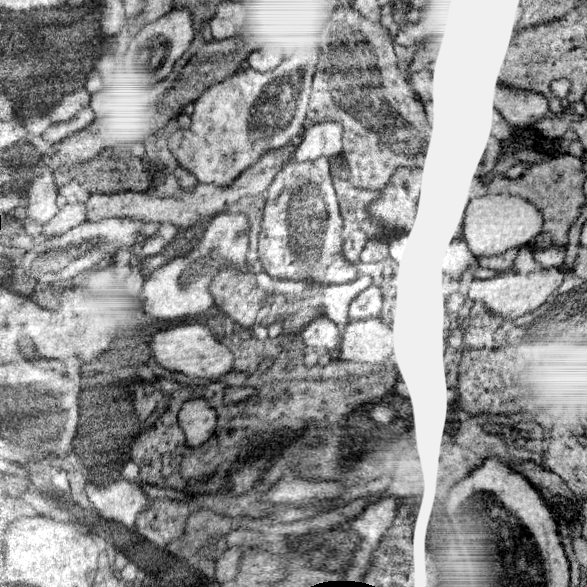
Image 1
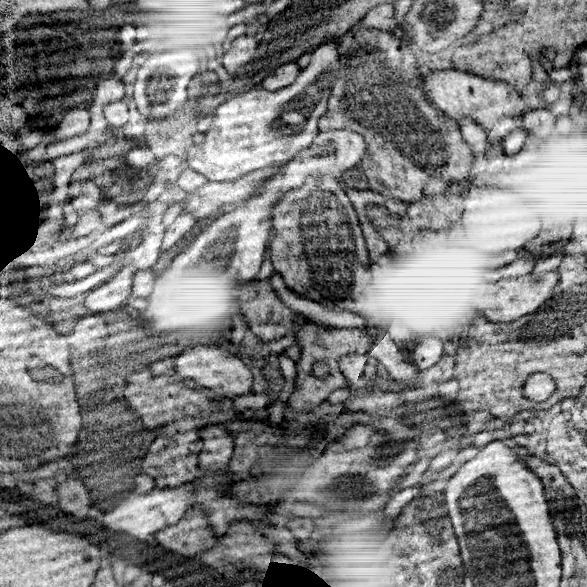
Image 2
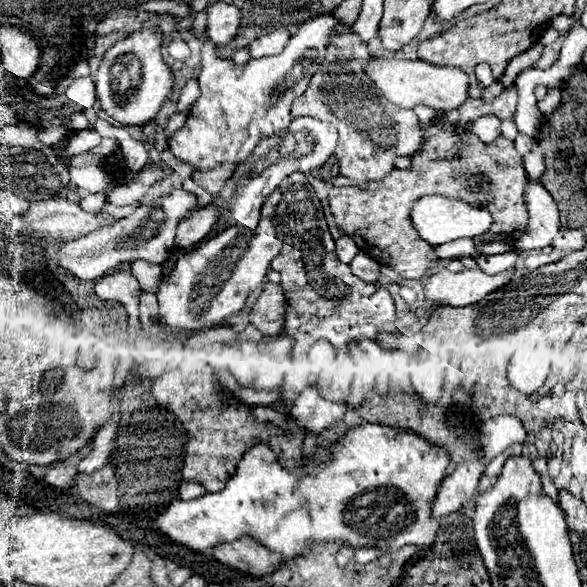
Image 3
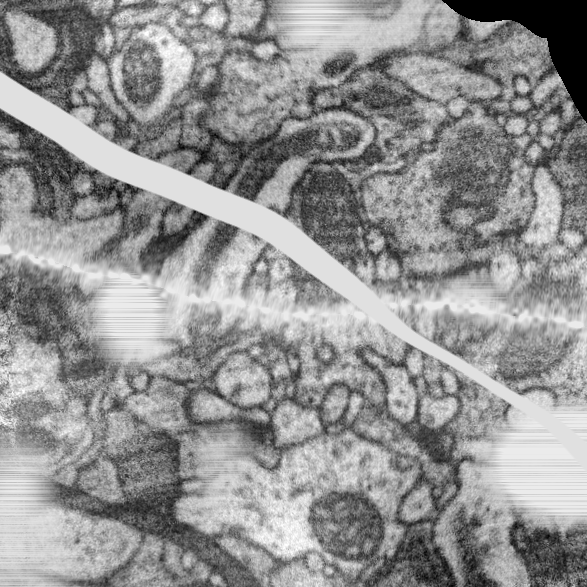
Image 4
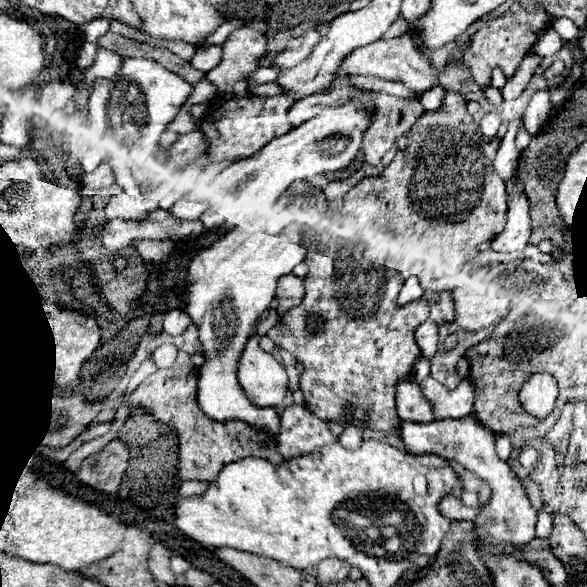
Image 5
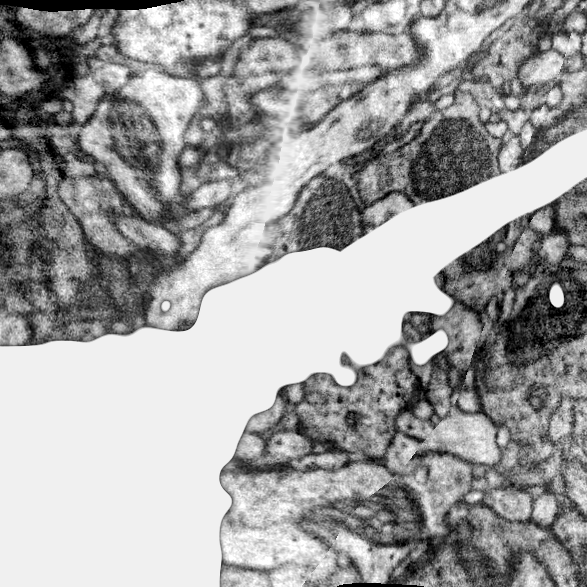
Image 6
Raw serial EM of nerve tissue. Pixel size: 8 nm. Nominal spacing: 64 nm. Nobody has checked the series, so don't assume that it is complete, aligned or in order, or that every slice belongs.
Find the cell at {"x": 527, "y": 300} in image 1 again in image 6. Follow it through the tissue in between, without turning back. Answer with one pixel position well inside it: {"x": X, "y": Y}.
{"x": 459, "y": 334}

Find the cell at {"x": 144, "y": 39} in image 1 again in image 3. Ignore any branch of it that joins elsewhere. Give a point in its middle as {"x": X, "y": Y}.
{"x": 134, "y": 84}

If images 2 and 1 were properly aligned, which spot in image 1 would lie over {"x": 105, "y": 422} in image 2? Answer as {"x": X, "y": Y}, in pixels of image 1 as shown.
{"x": 101, "y": 408}

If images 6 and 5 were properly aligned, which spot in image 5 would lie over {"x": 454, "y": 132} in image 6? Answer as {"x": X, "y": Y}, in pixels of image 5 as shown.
{"x": 440, "y": 135}

